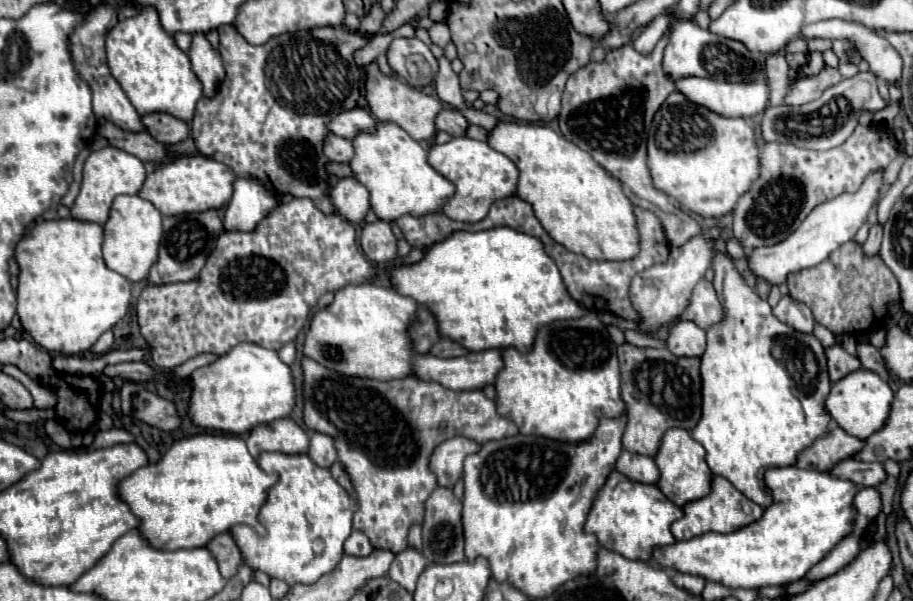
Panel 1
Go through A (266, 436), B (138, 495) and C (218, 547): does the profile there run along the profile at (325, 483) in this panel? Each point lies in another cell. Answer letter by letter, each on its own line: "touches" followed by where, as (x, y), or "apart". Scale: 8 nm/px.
A: touches (282, 452)
B: touches (269, 488)
C: touches (237, 545)

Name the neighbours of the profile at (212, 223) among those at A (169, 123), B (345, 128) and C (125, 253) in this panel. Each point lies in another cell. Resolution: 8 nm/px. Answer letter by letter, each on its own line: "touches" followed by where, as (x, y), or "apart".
A: apart
B: apart
C: touches (158, 249)

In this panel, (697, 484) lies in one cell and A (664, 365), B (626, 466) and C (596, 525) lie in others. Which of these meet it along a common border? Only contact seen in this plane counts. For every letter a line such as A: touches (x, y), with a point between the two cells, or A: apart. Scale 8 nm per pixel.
A: touches (665, 432)
B: touches (658, 468)
C: touches (667, 497)

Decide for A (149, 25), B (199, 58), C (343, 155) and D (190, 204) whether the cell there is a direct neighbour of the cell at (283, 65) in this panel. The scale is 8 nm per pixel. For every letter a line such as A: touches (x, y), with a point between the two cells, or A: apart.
A: touches (195, 108)
B: touches (223, 78)
C: touches (323, 148)
D: touches (220, 161)

